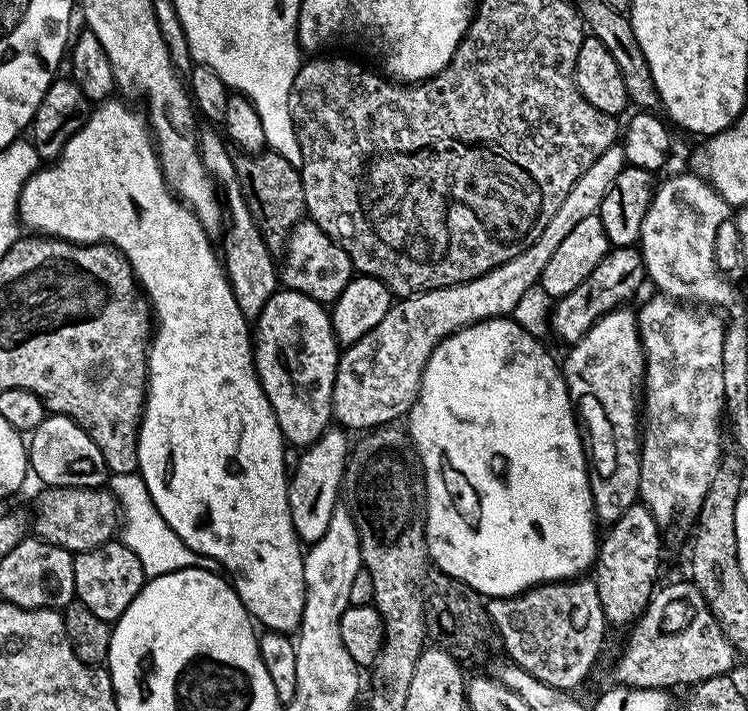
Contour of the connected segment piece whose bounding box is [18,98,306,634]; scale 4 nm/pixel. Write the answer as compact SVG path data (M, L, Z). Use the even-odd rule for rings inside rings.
M109 98L97 103L87 113L84 125L66 142L66 146L55 160L37 170L21 190L19 199L19 223L29 233L55 236L58 240L68 240L71 244L111 244L116 251L128 259L128 265L136 276L145 296L148 297L150 311L154 317L154 331L148 346L148 387L144 401L144 412L140 415L140 429L136 435L136 466L138 475L146 482L146 490L162 518L166 518L166 526L190 546L197 556L207 556L209 561L221 564L219 567L230 577L238 598L246 606L248 615L257 625L273 632L292 634L300 627L300 619L304 613L306 602L306 582L304 581L304 554L302 542L296 537L294 522L290 518L288 505L289 473L284 471L283 450L286 441L280 435L280 427L274 418L274 410L262 390L260 380L256 377L256 361L253 355L253 333L250 321L238 310L238 302L234 298L232 288L224 270L221 257L212 249L213 237L202 226L196 213L182 200L172 195L172 189L164 181L160 169L160 159L156 157L156 145L153 141L147 119L140 116L123 99Z

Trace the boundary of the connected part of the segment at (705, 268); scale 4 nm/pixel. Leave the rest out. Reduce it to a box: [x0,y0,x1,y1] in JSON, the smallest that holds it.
[638,174,732,304]

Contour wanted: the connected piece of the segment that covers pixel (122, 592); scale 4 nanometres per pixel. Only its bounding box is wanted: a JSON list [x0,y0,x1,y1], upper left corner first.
[72,542,146,620]

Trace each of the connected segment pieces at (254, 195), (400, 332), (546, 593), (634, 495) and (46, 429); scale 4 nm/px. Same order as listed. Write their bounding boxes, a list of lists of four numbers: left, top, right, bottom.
[[232,150,306,257],[332,142,625,430],[487,578,608,691],[562,306,644,525],[26,415,110,488]]

